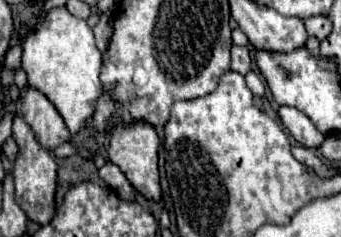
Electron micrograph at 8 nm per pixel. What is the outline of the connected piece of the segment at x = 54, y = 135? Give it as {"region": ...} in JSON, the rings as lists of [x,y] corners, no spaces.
{"region":[[[27,88],[25,92],[21,116],[35,132],[39,144],[47,150],[53,150],[59,144],[71,140],[71,134],[57,108],[47,100],[45,94],[35,88]]]}

